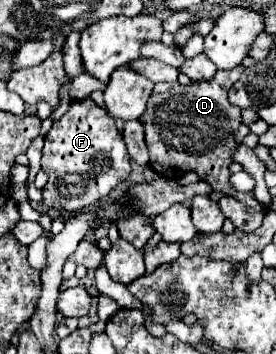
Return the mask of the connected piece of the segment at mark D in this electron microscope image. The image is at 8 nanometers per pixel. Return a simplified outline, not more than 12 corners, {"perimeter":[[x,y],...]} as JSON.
{"perimeter":[[243,66],[155,84],[141,122],[157,174],[229,194]]}

